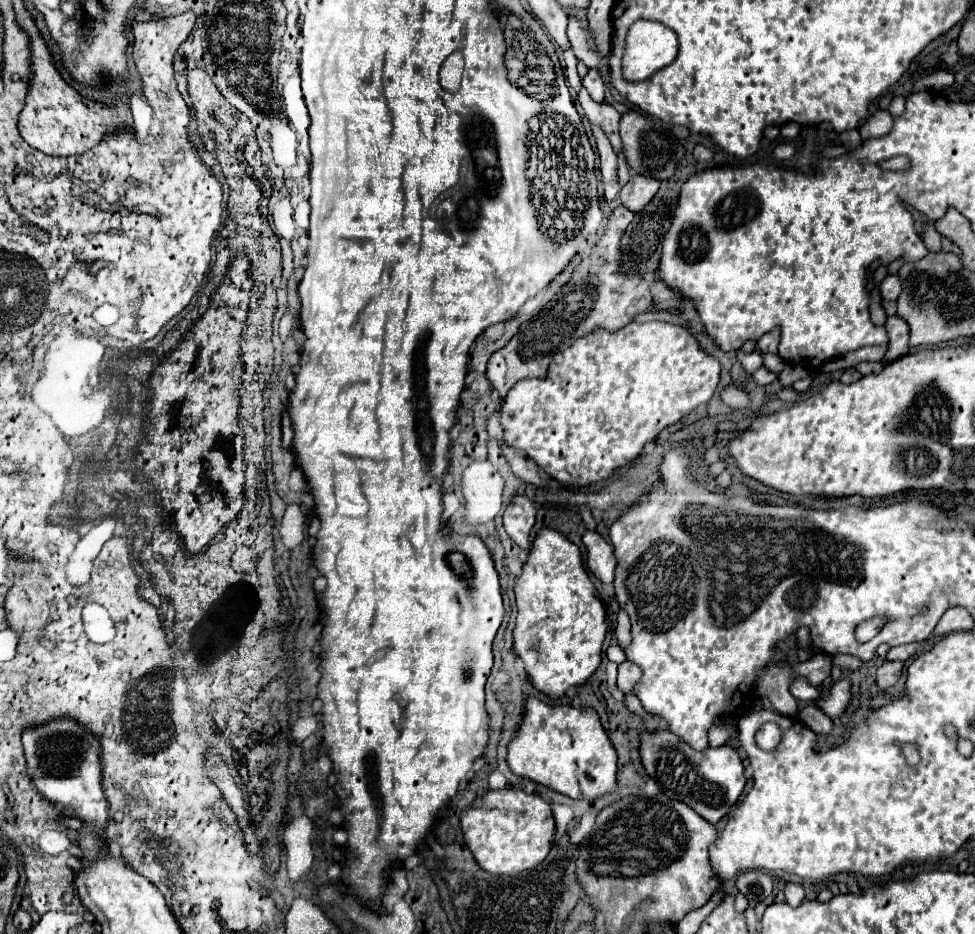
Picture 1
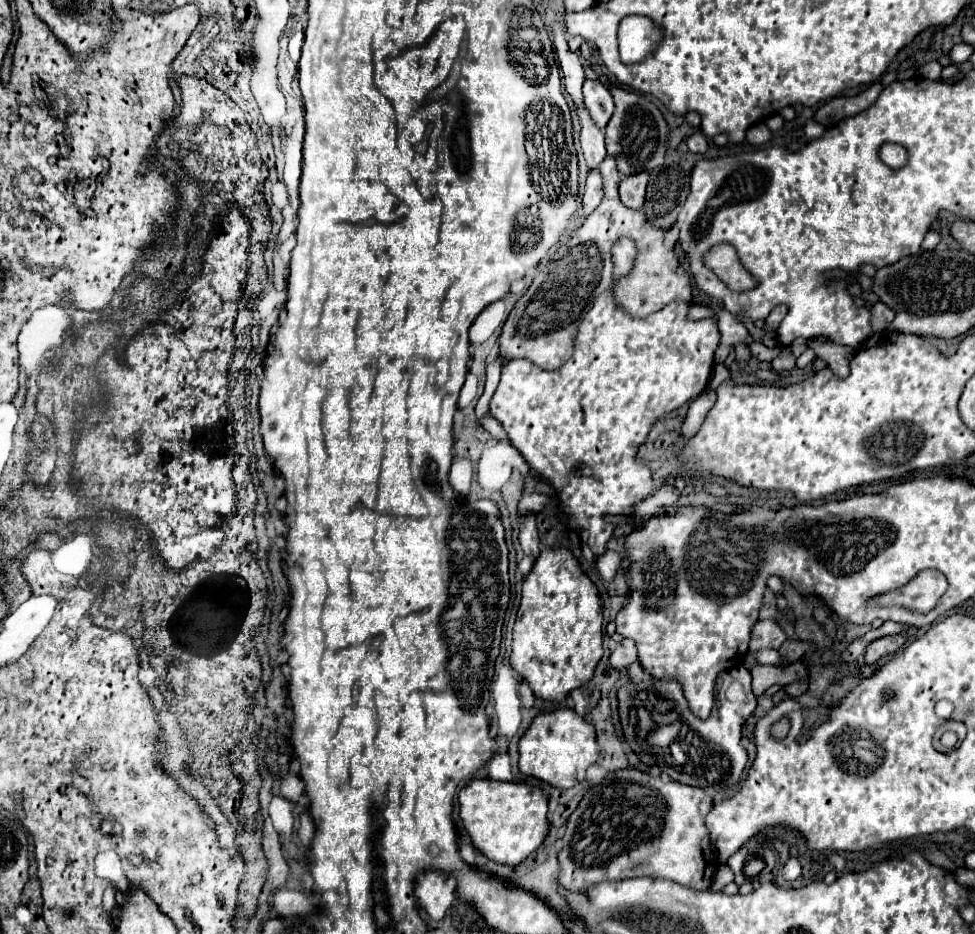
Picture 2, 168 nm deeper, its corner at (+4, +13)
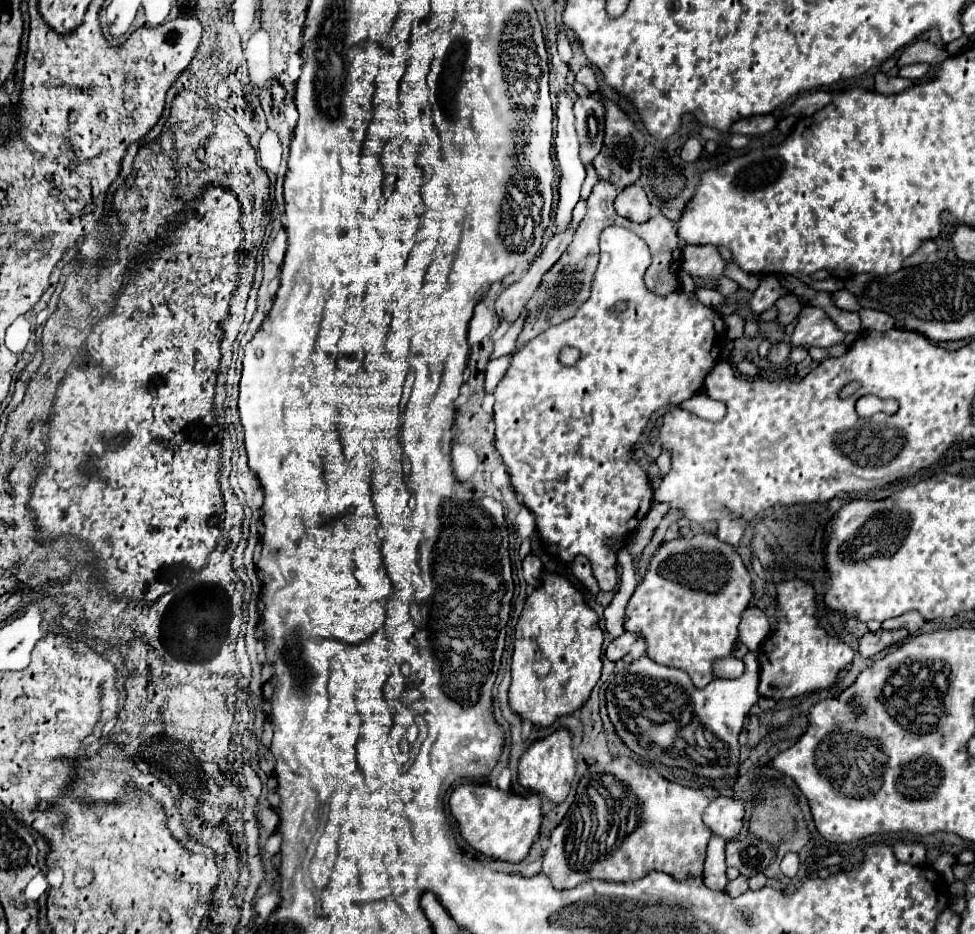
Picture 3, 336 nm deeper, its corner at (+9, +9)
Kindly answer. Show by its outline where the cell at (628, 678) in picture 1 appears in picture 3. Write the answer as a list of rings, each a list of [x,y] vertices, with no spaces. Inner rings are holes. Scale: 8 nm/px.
[[[628,633],[616,637],[616,639],[608,645],[608,649],[606,649],[606,657],[608,657],[610,661],[614,661],[614,663],[620,661],[620,659],[630,651],[630,647],[632,647],[634,641],[636,641],[636,635],[628,635]]]

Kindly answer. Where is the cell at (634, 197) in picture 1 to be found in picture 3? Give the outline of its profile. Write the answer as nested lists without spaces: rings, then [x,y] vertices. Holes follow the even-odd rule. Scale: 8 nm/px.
[[[630,185],[624,191],[620,191],[620,195],[614,201],[614,207],[622,217],[636,223],[644,223],[652,217],[652,205],[646,197],[646,191],[640,185]]]

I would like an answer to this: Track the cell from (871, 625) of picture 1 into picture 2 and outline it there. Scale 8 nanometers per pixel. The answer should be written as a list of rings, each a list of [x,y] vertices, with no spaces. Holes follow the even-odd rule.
[[[925,569],[913,581],[909,581],[905,587],[891,591],[887,595],[881,595],[875,601],[883,603],[883,605],[897,603],[897,605],[905,605],[913,611],[927,613],[937,605],[939,597],[945,591],[947,591],[947,579],[943,577],[943,573],[939,573],[935,569]]]

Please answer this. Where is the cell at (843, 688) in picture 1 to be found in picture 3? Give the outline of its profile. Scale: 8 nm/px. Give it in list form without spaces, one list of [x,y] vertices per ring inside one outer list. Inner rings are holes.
[[[730,655],[728,659],[720,659],[720,663],[716,663],[714,667],[714,677],[730,677],[736,679],[744,673],[744,661]]]

